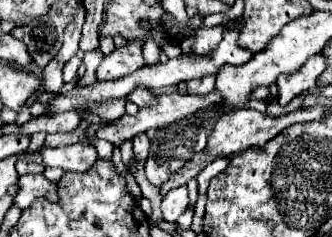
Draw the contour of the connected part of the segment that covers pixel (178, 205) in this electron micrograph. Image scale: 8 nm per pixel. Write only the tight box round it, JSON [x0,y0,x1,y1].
[162,187,188,221]

